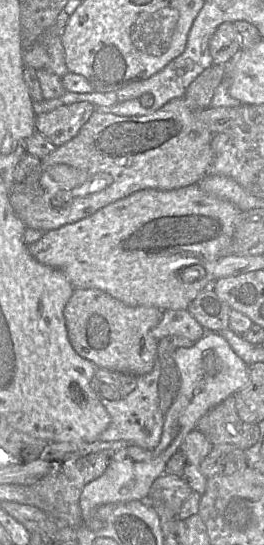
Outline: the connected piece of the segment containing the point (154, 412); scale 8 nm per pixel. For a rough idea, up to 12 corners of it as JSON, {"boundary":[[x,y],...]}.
{"boundary":[[161,366],[137,377],[128,396],[110,401],[99,440],[157,447],[165,421],[158,404]]}

